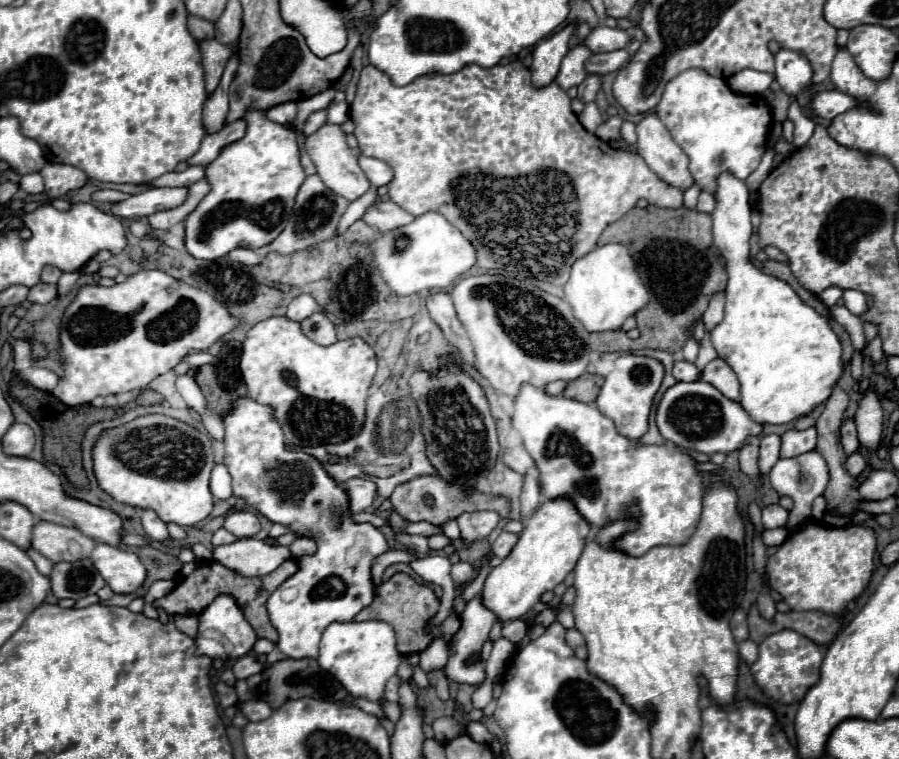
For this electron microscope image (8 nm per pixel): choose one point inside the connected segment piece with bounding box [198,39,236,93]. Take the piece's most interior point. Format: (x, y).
(214, 54)

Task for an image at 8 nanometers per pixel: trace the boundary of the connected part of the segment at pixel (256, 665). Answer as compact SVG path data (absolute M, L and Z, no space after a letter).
M244 655L244 657L236 659L232 665L236 679L248 679L254 673L262 673L262 669L264 669L264 665L260 661L256 661L252 655Z

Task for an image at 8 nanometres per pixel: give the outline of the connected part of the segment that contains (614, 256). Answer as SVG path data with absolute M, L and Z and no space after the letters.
M606 243L594 247L582 259L576 259L570 279L564 285L564 299L572 305L574 317L582 321L586 331L614 331L622 323L646 307L650 295L640 279L630 249L622 243Z

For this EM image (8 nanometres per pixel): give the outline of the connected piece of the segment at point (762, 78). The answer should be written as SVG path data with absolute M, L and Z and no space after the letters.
M744 69L728 79L728 85L734 93L740 95L762 95L774 81L772 73L760 73L754 69Z

